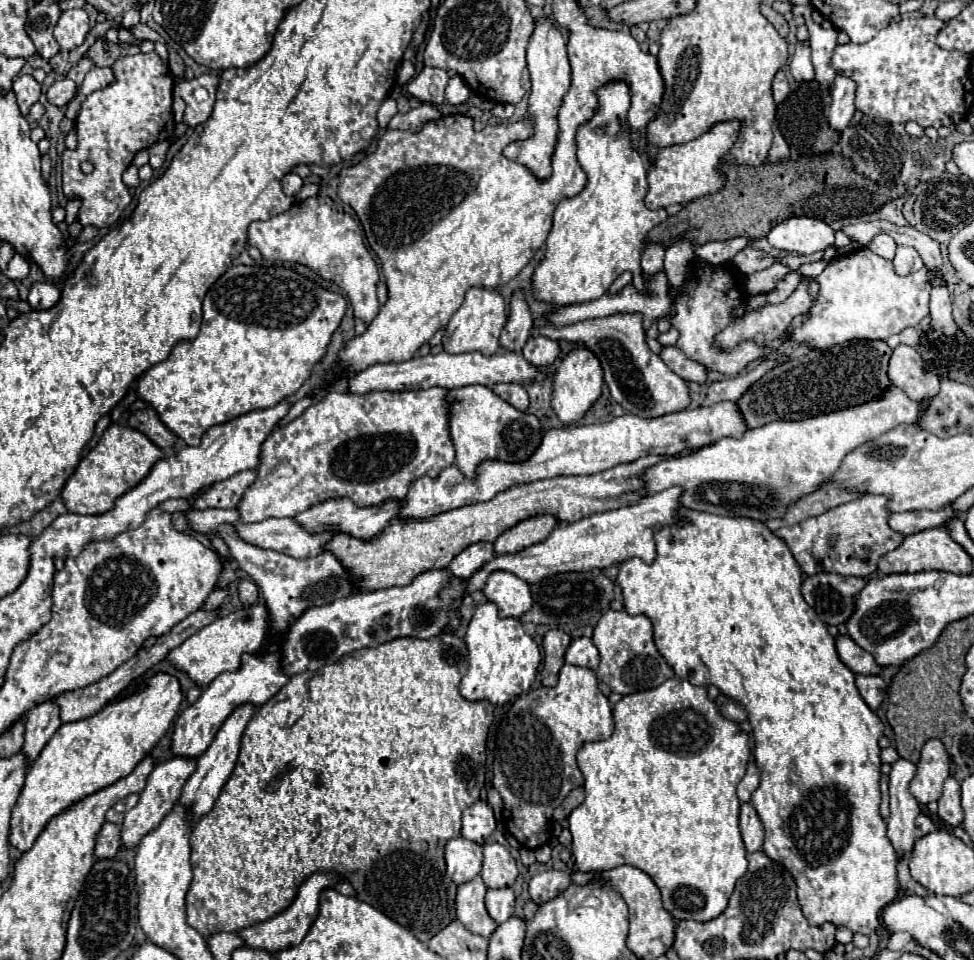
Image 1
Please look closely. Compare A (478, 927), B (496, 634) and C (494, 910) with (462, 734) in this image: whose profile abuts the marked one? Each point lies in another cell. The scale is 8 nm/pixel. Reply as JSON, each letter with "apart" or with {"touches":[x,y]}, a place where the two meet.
{"A":{"touches":[454,903]},"B":{"touches":[464,675]},"C":"apart"}

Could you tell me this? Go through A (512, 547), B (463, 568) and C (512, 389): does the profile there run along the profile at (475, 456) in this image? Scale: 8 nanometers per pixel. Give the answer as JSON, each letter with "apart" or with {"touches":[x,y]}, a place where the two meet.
{"A":"apart","B":"apart","C":{"touches":[506,401]}}

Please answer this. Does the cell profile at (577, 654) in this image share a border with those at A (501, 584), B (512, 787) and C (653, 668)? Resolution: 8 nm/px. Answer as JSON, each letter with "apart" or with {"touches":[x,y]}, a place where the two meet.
{"A":"apart","B":{"touches":[580,666]},"C":{"touches":[598,652]}}

